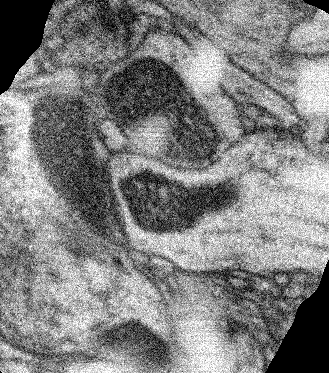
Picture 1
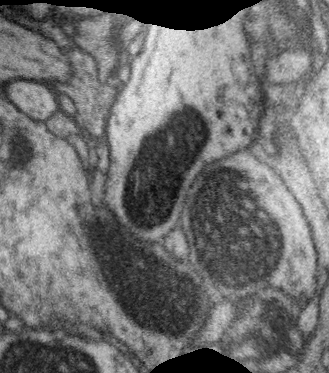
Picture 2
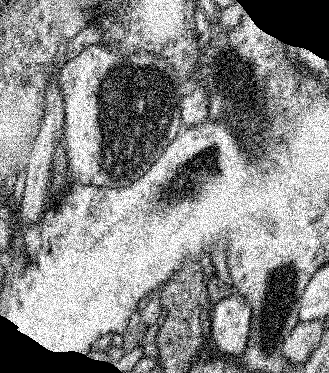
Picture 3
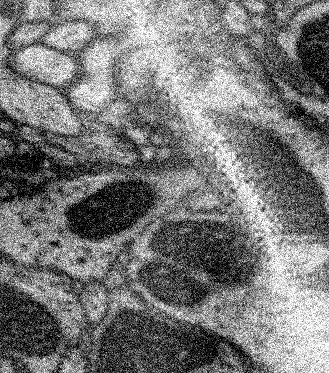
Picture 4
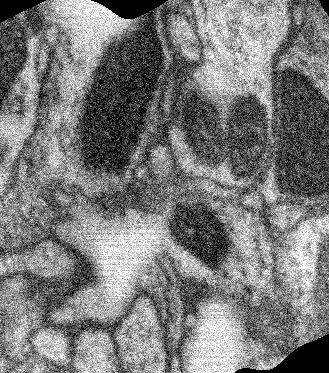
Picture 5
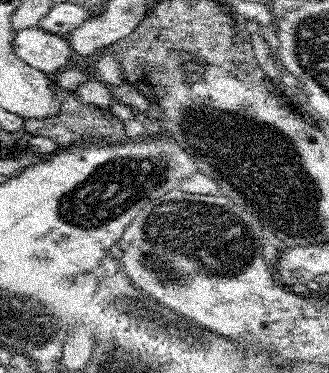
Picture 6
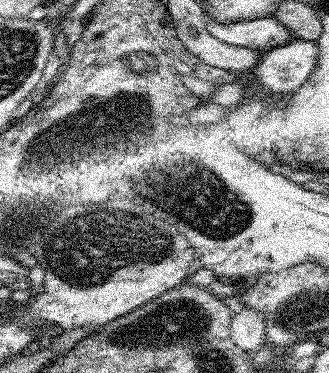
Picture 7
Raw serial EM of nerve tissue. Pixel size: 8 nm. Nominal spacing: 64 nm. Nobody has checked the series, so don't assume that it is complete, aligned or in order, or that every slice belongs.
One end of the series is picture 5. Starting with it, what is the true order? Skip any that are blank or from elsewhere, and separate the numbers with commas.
5, 4, 6, 7, 2, 1, 3

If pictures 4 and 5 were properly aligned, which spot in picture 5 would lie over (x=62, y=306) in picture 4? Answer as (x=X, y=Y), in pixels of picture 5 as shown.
(x=309, y=244)

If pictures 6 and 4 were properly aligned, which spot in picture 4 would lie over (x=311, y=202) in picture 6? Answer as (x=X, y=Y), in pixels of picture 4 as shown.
(x=315, y=199)

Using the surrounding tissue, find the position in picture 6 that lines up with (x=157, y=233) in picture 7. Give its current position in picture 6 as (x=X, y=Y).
(x=150, y=220)

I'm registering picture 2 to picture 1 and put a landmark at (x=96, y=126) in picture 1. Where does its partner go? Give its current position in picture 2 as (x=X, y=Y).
(x=178, y=266)

